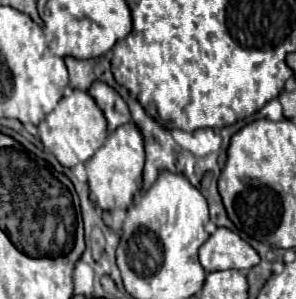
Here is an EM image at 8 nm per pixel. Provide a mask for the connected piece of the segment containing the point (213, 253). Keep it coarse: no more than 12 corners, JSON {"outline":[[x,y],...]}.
{"outline":[[228,228],[200,246],[206,272],[250,270],[258,252]]}

